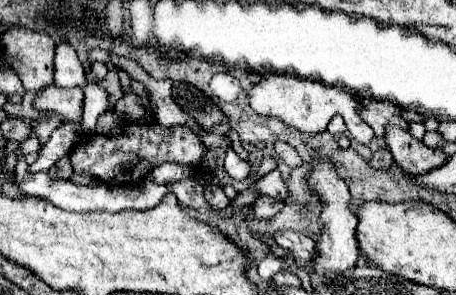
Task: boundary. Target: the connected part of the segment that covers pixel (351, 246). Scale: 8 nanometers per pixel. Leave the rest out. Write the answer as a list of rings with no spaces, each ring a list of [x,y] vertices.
[[[316,160],[312,162],[314,164],[314,170],[308,178],[308,184],[312,186],[314,192],[318,192],[322,198],[324,198],[324,208],[322,208],[322,214],[320,214],[320,222],[322,222],[322,238],[320,242],[316,242],[316,248],[320,252],[320,256],[314,260],[314,270],[318,274],[324,274],[328,270],[332,272],[346,272],[350,268],[354,268],[360,252],[358,252],[358,240],[356,240],[356,224],[358,224],[358,218],[356,214],[348,208],[350,204],[350,192],[348,192],[348,186],[342,178],[338,178],[336,174],[336,168],[332,162],[322,162],[322,160]]]

